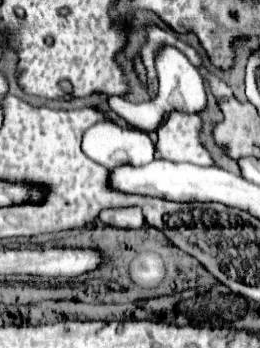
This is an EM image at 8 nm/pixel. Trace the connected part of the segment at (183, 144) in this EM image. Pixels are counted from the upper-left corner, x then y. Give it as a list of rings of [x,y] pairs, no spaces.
[[[170,112],[168,122],[158,128],[154,156],[172,162],[212,166],[208,150],[200,144],[200,118],[186,112]]]

